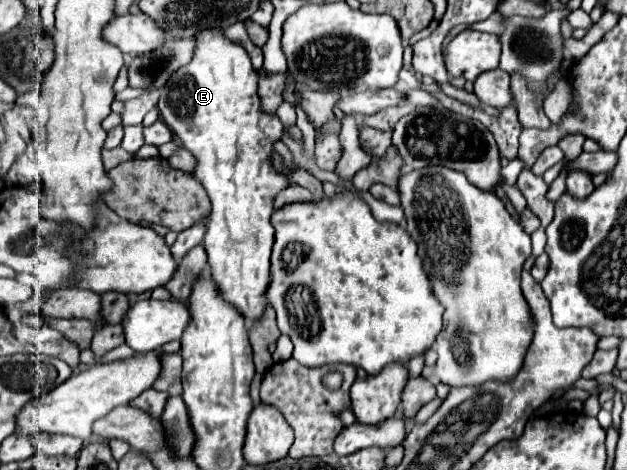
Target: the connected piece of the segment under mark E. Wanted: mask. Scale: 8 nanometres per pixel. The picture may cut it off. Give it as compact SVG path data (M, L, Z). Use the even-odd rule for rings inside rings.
M204 30L196 36L196 42L198 42L198 50L194 52L194 58L190 64L182 66L180 70L176 70L170 80L166 82L166 86L160 90L160 100L158 100L158 110L160 110L160 116L164 120L164 124L172 130L172 134L178 138L176 142L186 146L192 156L196 158L196 168L194 168L194 178L204 186L210 202L212 202L212 210L210 210L210 220L208 220L208 230L206 230L206 236L204 236L204 248L206 248L206 254L208 254L208 264L210 264L210 270L212 270L212 278L214 282L218 284L222 296L228 298L230 304L234 304L238 308L238 312L242 312L244 318L248 318L248 322L254 322L256 318L262 316L264 308L266 308L266 286L270 282L270 250L272 250L272 244L274 244L274 228L270 224L270 216L274 212L274 198L280 190L284 190L290 182L284 174L280 174L272 160L274 160L274 144L278 140L282 140L282 134L284 134L284 126L280 122L280 118L276 114L264 114L262 112L262 104L260 104L260 96L258 96L258 72L252 68L252 62L250 62L250 56L246 54L246 50L242 50L242 46L230 42L224 32L220 30Z

